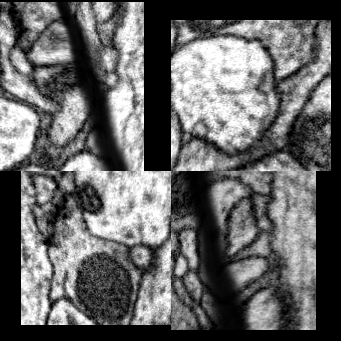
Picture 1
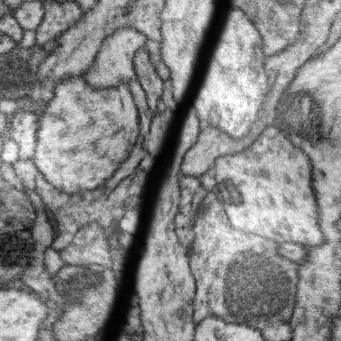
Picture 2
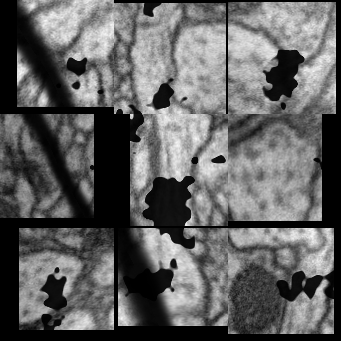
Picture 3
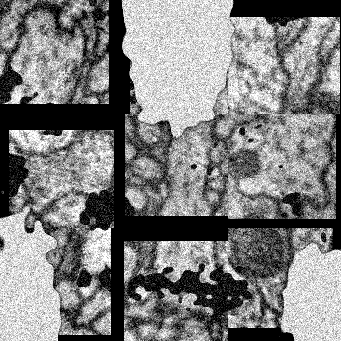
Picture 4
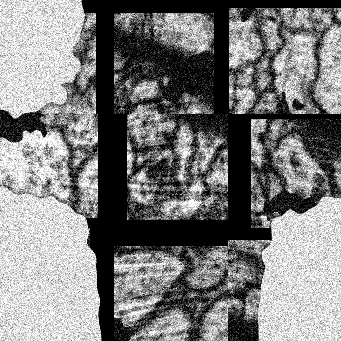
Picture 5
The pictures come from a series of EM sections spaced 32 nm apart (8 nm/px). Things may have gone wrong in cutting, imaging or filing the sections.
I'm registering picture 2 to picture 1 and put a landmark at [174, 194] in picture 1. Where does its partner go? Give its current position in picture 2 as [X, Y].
[10, 75]

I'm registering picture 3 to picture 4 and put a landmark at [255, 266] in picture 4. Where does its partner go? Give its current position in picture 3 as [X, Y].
[253, 320]

